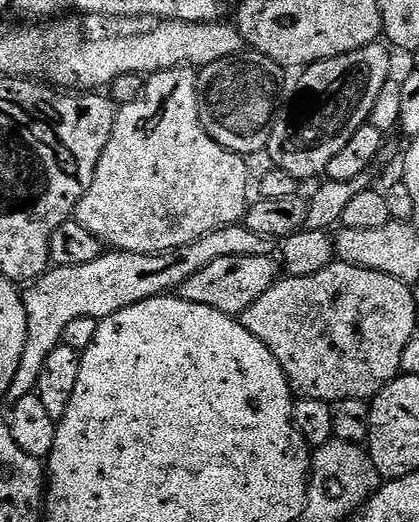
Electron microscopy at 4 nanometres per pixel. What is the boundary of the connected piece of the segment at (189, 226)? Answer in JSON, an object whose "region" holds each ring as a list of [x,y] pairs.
{"region":[[[190,68],[164,69],[162,73],[150,74],[146,81],[147,90],[135,109],[136,114],[122,108],[116,112],[111,138],[97,163],[89,191],[75,209],[73,220],[104,246],[115,247],[119,241],[115,213],[139,213],[138,252],[162,255],[185,249],[210,233],[230,230],[230,225],[238,221],[240,224],[246,218],[249,208],[247,165],[238,152],[221,147],[205,131],[199,114],[197,77]]]}

